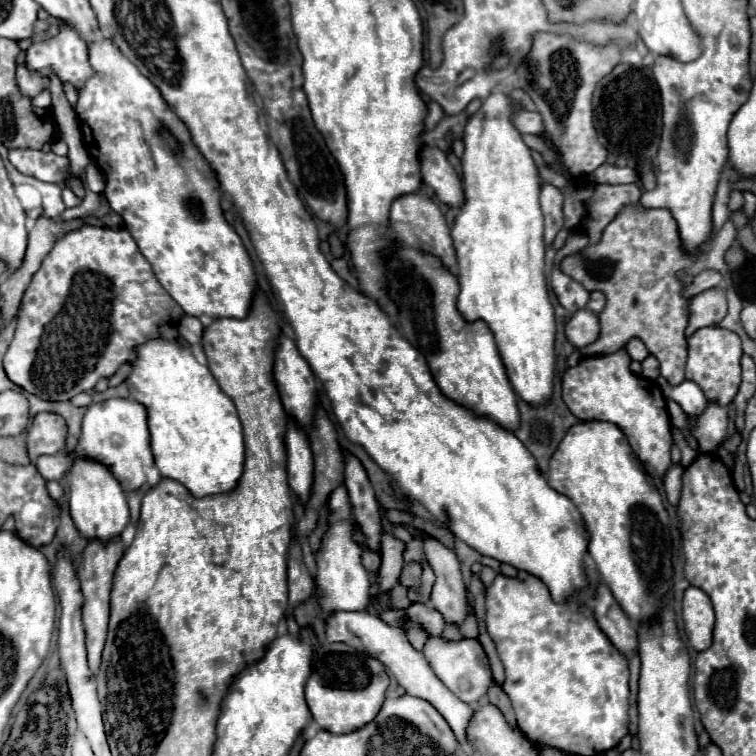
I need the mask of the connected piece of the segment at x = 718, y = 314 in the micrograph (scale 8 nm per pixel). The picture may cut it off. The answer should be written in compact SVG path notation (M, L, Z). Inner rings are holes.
M707 289L695 295L689 301L689 323L685 335L693 335L701 327L709 327L719 323L727 315L727 293L725 289Z

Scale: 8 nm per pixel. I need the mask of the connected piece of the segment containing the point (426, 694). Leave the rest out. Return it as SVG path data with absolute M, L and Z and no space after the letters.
M367 611L335 613L335 617L331 617L331 621L327 621L327 625L325 625L325 637L327 637L327 641L347 643L353 649L359 649L361 653L367 653L369 657L379 659L409 695L429 701L443 715L443 719L449 723L449 727L455 733L457 741L467 745L467 725L469 725L469 721L475 713L473 707L459 701L459 697L455 697L443 685L443 681L439 681L439 677L435 677L433 669L427 665L427 659L423 657L423 651L413 649L413 645L409 643L405 627L389 627L379 617L375 617Z

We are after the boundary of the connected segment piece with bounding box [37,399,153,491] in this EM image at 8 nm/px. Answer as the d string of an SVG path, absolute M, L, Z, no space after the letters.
M107 399L87 407L81 425L81 437L73 453L69 455L43 455L37 461L37 469L45 479L61 479L71 471L75 459L93 459L113 473L125 491L137 491L147 481L147 469L153 467L153 455L149 447L147 411L133 399Z

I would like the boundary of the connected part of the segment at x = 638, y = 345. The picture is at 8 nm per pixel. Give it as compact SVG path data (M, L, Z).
M631 339L631 341L625 345L625 349L627 349L627 353L631 355L631 359L635 359L635 361L643 361L643 359L649 355L647 347L645 347L643 341L639 341L639 339Z

